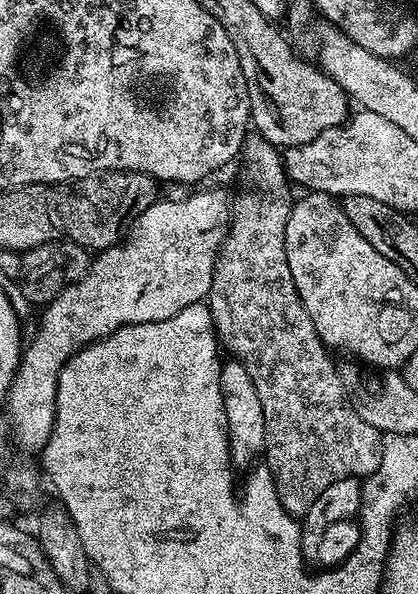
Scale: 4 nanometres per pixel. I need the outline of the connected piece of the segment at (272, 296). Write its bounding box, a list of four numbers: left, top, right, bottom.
[206,136,383,516]

